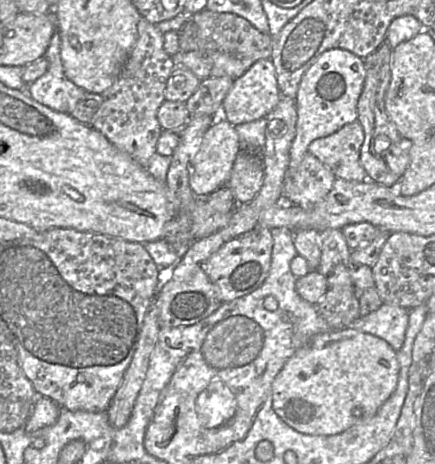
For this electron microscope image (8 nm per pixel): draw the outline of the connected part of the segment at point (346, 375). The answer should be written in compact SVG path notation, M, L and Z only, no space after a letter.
M344 328L315 335L288 359L272 383L272 407L294 430L332 436L368 423L397 388L397 352L383 339Z

